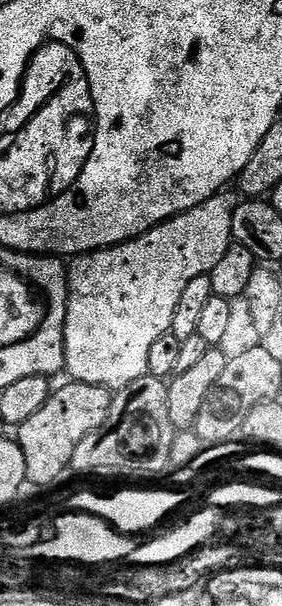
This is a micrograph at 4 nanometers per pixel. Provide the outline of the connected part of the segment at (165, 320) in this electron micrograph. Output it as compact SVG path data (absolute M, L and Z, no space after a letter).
M223 190L208 201L148 229L135 239L117 243L114 247L102 247L99 251L90 251L69 260L66 283L70 292L64 325L64 371L70 374L67 376L73 382L100 385L113 393L150 374L148 352L157 339L170 334L172 317L176 317L176 305L188 281L209 275L232 244L232 213L236 213L240 199L231 191Z

